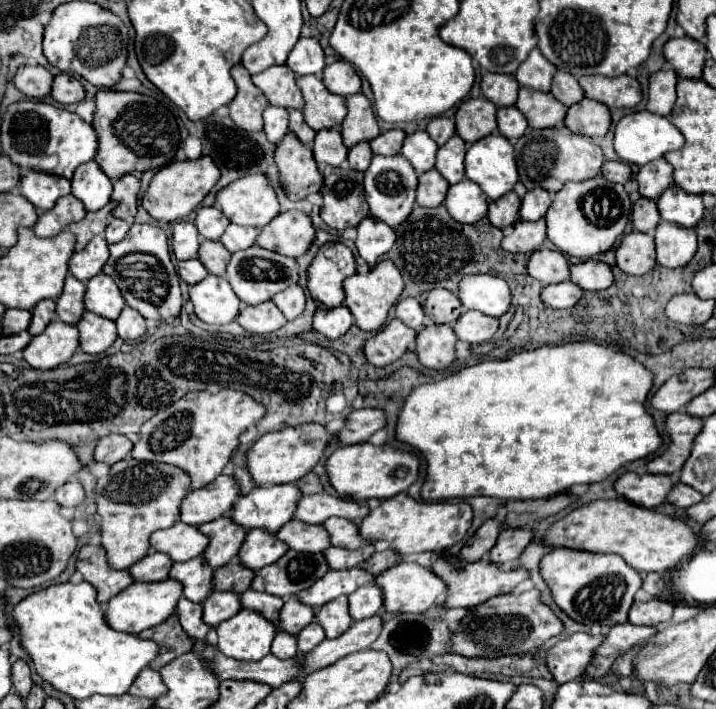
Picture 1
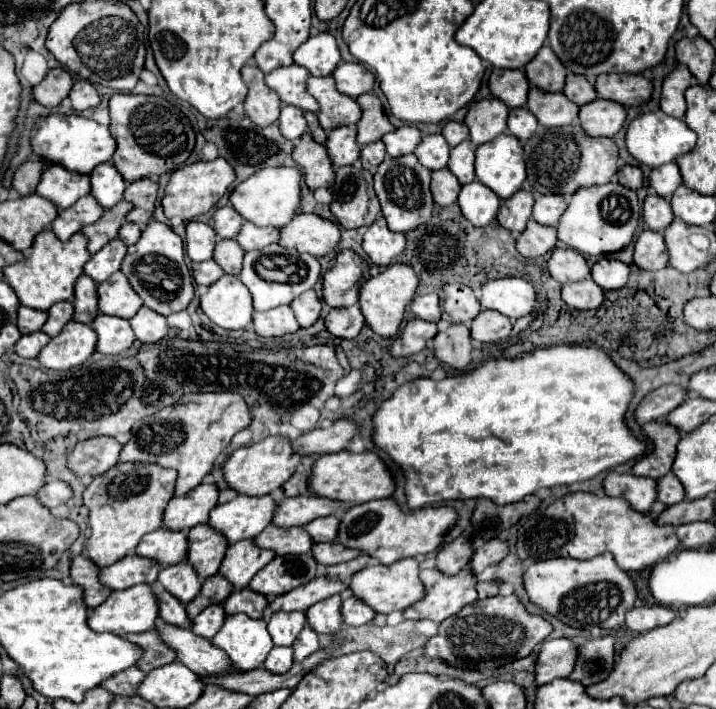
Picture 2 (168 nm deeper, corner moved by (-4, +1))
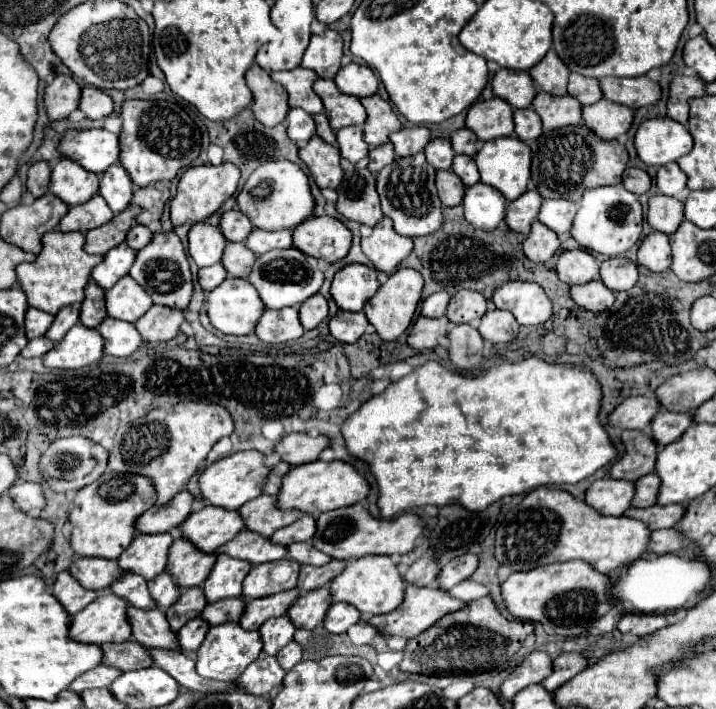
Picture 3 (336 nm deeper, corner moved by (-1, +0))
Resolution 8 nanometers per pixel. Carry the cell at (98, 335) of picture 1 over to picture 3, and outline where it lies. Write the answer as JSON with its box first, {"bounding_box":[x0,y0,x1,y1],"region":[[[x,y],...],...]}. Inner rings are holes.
{"bounding_box":[99,317,145,359],"region":[[[107,317],[99,325],[99,333],[105,339],[105,353],[113,357],[127,359],[131,357],[145,341],[139,337],[139,331],[135,325],[119,319]]]}

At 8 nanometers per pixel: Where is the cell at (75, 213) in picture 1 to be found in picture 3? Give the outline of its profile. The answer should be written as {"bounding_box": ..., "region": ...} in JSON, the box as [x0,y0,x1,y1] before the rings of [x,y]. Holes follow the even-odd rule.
{"bounding_box":[59,195,115,233],"region":[[[95,195],[91,201],[83,203],[79,207],[71,207],[69,213],[61,219],[59,229],[61,231],[81,231],[81,233],[87,233],[89,229],[105,225],[113,217],[115,217],[115,213],[107,207],[105,199],[101,195]]]}

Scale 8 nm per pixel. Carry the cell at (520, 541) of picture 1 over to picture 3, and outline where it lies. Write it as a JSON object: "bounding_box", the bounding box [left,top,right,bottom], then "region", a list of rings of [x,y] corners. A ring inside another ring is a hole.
{"bounding_box":[437,555,479,591],"region":[[[461,555],[457,559],[453,559],[451,563],[447,563],[439,575],[437,575],[437,583],[441,591],[449,591],[453,585],[457,585],[459,581],[465,581],[467,577],[473,575],[473,571],[477,569],[479,559],[477,555]]]}

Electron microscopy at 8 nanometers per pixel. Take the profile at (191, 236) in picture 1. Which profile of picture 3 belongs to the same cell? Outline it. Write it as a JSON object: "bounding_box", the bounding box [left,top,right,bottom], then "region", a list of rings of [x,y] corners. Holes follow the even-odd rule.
{"bounding_box":[189,223,227,267],"region":[[[195,223],[189,231],[189,255],[199,267],[219,263],[225,245],[227,245],[225,235],[209,223]]]}

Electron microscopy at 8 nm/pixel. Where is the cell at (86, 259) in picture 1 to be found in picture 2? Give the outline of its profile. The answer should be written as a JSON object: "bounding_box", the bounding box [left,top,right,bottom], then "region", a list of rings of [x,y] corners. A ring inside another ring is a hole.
{"bounding_box":[84,238,126,284],"region":[[[118,238],[110,240],[110,244],[106,244],[100,252],[96,252],[84,266],[84,274],[90,276],[96,284],[104,282],[106,278],[110,278],[116,270],[120,270],[120,264],[126,256],[126,244],[120,242]]]}

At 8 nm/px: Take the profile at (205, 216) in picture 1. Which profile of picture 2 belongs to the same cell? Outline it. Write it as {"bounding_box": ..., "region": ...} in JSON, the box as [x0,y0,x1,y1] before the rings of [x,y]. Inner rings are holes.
{"bounding_box":[214,206,242,238],"region":[[[224,206],[218,208],[214,214],[214,232],[220,238],[234,238],[242,226],[242,216],[232,208],[232,206]]]}

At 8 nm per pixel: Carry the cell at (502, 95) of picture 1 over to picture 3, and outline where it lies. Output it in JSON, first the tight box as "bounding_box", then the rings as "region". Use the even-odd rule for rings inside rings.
{"bounding_box":[491,69,537,109],"region":[[[501,69],[499,73],[495,73],[491,85],[493,85],[493,93],[515,109],[529,107],[537,95],[535,83],[527,71]]]}

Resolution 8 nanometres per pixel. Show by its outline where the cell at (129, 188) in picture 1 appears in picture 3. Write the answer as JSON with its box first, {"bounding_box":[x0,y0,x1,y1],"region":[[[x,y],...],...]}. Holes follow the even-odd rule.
{"bounding_box":[133,183,171,225],"region":[[[157,183],[157,185],[143,187],[143,189],[141,187],[135,189],[133,203],[143,209],[137,217],[137,223],[149,225],[153,221],[159,221],[169,199],[171,199],[171,191],[169,191],[167,183]]]}

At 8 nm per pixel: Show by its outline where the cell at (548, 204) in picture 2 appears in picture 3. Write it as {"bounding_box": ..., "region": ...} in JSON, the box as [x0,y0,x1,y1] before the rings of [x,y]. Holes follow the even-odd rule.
{"bounding_box":[539,199,577,235],"region":[[[545,199],[539,211],[539,221],[553,229],[557,235],[565,235],[571,229],[573,217],[577,213],[577,203],[567,199]]]}

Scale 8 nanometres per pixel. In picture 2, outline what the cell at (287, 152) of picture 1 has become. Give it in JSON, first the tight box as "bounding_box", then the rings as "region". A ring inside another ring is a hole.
{"bounding_box":[292,132,334,190],"region":[[[310,132],[302,134],[302,138],[296,142],[292,160],[302,168],[306,186],[310,190],[330,188],[334,184],[334,170],[332,170],[332,162],[328,158],[326,146],[316,144]]]}

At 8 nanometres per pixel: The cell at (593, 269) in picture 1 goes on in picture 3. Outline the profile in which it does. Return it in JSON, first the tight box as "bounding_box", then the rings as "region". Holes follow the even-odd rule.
{"bounding_box":[601,257,637,291],"region":[[[613,257],[601,263],[601,281],[611,291],[627,291],[637,283],[637,265],[627,257]]]}

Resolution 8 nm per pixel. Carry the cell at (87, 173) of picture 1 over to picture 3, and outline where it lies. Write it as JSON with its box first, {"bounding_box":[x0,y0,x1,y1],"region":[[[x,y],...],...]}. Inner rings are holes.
{"bounding_box":[99,163,133,213],"region":[[[115,163],[115,165],[111,165],[107,169],[107,173],[103,173],[99,193],[107,201],[107,205],[111,207],[113,213],[119,213],[119,211],[123,211],[123,209],[127,209],[131,205],[133,181],[127,175],[123,165]]]}

